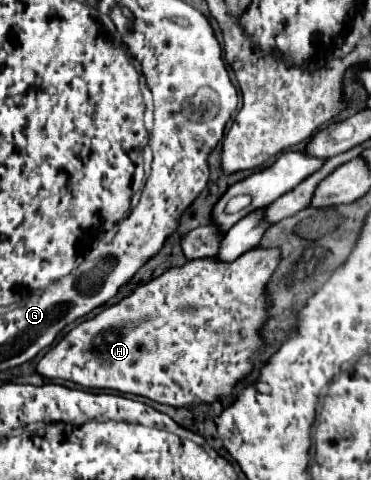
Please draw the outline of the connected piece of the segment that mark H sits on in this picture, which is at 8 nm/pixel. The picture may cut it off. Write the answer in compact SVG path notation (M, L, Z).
M252 248L230 264L214 258L202 258L190 260L182 268L172 268L160 278L138 286L134 294L128 296L132 300L124 298L70 330L52 350L44 354L36 370L50 380L62 378L92 390L108 388L122 394L136 394L174 408L192 406L196 402L212 404L214 400L228 396L236 382L252 370L252 362L246 364L246 360L252 360L250 356L258 354L260 348L260 318L264 320L268 310L266 282L274 274L278 262L280 250Z

